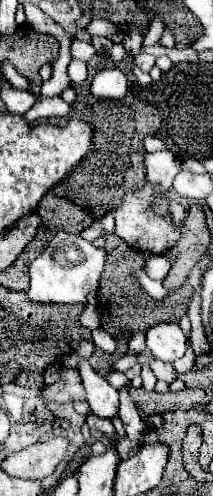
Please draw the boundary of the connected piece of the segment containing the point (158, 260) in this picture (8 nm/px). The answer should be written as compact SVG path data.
M151 256L145 264L145 272L153 280L165 280L165 276L169 274L169 268L171 268L171 262L165 256Z

